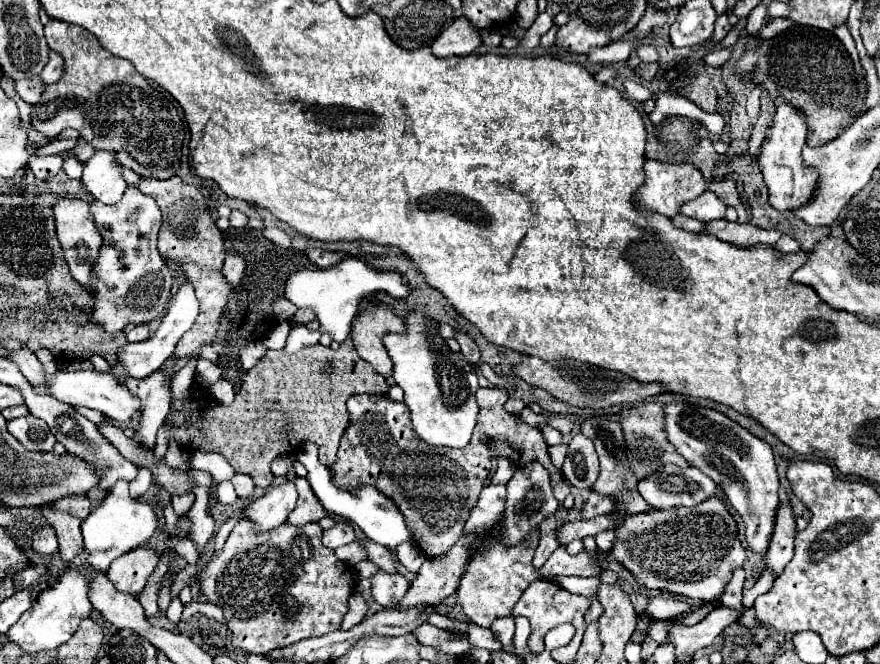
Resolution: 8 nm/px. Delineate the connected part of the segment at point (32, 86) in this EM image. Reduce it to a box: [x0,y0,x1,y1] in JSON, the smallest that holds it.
[16,76,44,104]

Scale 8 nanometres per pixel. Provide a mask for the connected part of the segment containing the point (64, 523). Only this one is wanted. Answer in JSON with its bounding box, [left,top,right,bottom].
[40,504,84,566]

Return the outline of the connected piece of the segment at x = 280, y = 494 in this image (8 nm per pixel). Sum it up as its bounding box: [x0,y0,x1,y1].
[248,482,298,530]

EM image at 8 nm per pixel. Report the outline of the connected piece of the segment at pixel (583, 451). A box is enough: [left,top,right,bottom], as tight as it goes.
[562,434,600,490]

